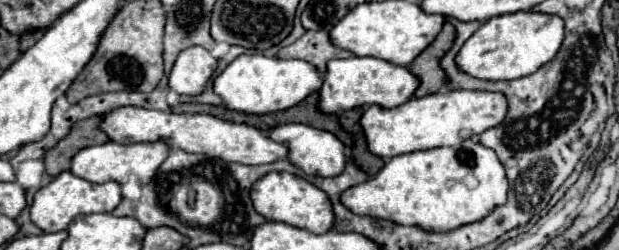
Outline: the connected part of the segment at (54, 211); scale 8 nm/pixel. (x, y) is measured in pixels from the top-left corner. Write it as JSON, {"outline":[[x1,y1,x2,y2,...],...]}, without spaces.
{"outline":[[64,171,34,195,30,217,42,231,62,231,62,229,66,229,70,225,70,221,76,215,114,211,118,207,120,199,122,199,120,185,116,181,96,185,96,183,90,183,86,179,80,179,80,177,72,175,70,171]]}

